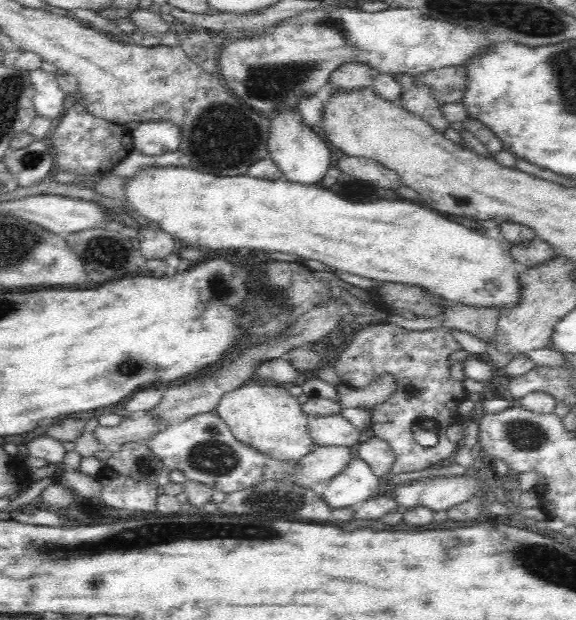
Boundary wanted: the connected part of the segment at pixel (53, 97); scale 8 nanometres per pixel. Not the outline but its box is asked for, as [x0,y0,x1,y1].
[29,67,65,121]

